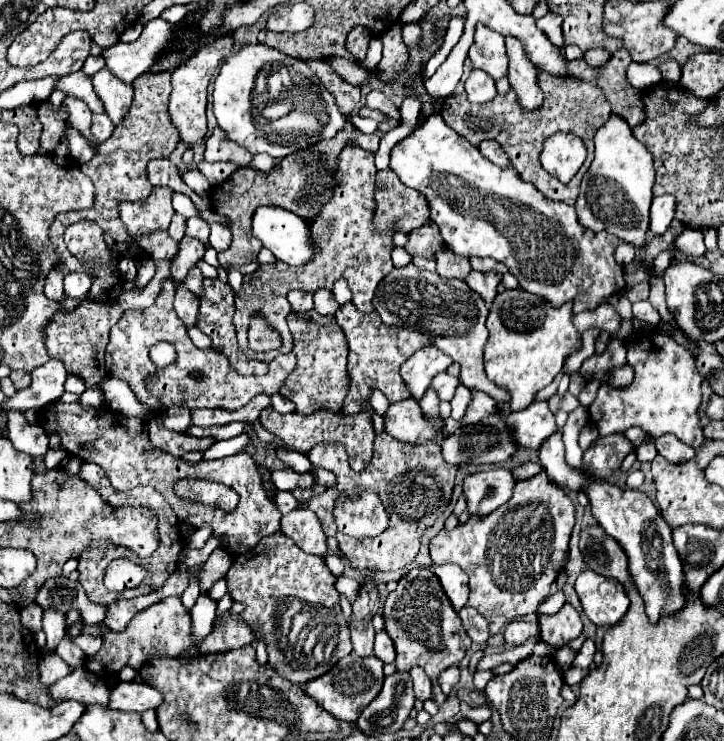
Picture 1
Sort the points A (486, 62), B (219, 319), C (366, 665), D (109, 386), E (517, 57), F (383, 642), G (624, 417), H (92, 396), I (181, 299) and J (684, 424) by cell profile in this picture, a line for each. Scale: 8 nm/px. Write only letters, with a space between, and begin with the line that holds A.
A
B
C
D
E
F
G J
H
I

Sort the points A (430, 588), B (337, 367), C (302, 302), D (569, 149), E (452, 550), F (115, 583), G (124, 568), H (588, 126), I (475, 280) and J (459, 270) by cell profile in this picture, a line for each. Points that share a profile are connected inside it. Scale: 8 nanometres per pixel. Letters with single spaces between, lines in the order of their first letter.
A
B
C
D
E
F G
H
I
J

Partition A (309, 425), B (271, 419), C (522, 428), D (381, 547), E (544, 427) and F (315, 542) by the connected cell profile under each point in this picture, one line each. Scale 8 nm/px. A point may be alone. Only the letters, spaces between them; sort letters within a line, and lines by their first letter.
A B
C E
D
F

